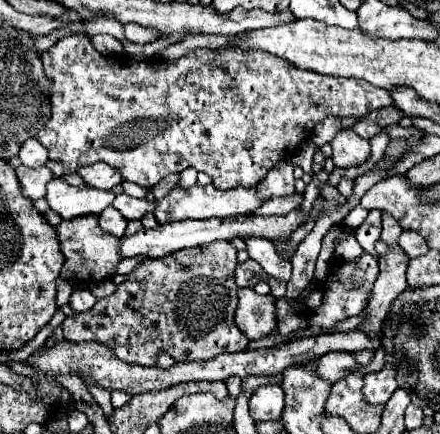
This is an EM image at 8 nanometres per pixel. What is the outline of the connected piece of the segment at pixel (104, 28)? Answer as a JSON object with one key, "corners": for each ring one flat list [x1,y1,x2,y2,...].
{"corners":[[94,18,86,22,84,34,110,34,124,42,124,26,116,18]]}

